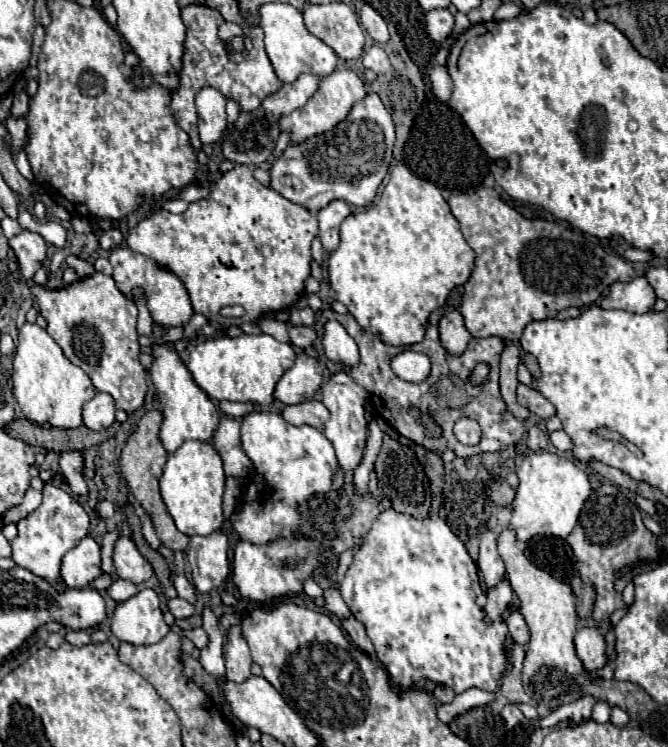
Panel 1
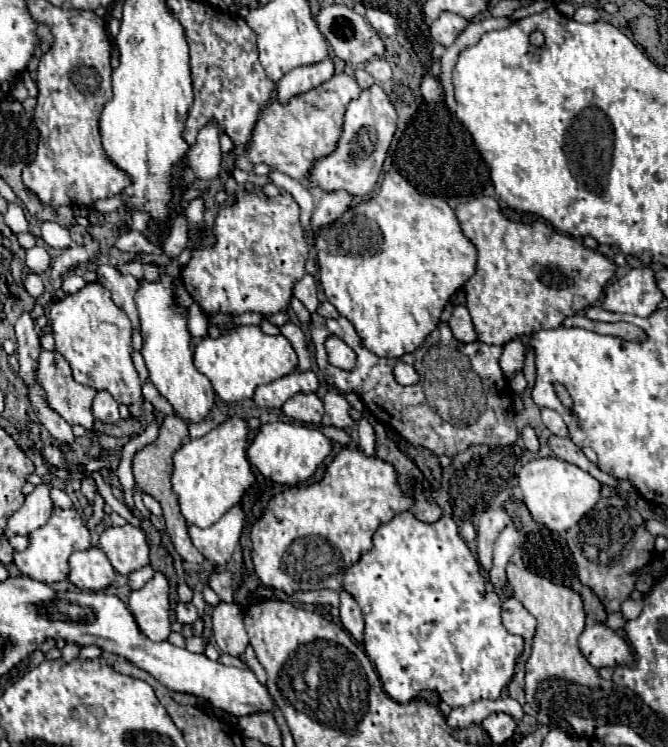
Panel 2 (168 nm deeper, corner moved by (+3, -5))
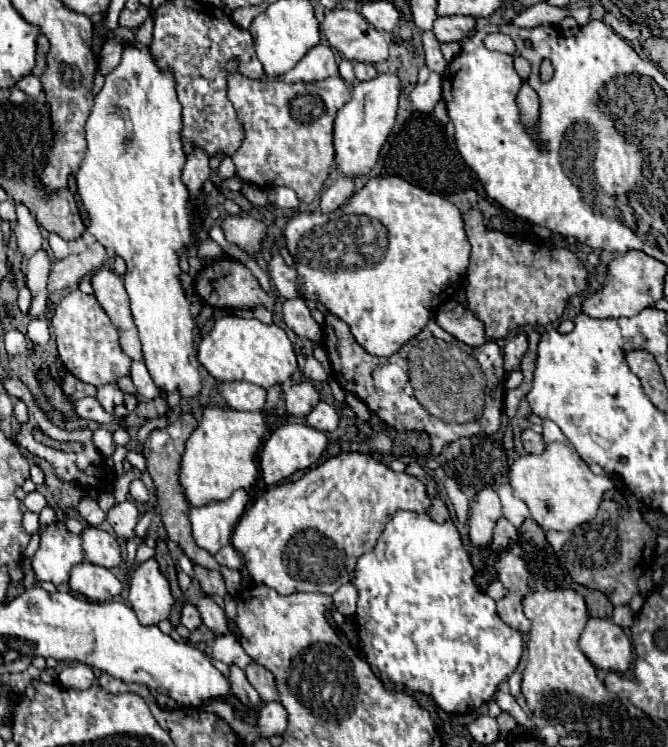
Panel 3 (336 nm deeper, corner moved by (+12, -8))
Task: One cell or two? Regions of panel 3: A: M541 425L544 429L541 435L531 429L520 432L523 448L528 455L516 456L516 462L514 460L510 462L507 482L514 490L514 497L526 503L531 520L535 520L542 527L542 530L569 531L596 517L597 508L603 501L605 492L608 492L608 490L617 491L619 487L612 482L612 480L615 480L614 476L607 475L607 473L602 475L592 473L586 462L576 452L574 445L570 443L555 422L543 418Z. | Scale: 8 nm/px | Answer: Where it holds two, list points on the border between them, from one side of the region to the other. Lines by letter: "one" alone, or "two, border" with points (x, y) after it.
A: two, border (541, 435), (545, 443), (543, 452), (528, 454)

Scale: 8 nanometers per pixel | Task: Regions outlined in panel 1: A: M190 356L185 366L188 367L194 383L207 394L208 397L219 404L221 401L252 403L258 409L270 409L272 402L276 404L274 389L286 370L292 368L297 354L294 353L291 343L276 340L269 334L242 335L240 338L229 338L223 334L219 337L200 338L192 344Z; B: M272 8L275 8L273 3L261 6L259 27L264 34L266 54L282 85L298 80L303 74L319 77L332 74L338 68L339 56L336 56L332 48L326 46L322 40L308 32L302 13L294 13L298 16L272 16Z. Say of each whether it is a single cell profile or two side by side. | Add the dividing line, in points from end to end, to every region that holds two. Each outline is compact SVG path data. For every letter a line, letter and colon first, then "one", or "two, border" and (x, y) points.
A: one
B: one

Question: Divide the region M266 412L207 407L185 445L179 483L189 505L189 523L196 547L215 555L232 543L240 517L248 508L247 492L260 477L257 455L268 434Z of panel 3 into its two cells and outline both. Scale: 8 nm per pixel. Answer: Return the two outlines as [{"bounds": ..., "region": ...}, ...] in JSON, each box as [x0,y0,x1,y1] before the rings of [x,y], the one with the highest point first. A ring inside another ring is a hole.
[{"bounds":[179,407,268,507],"region":[[[207,407],[185,445],[179,465],[179,483],[189,507],[228,500],[236,490],[248,491],[260,477],[257,455],[268,434],[266,412]]]},{"bounds":[189,489,249,555],"region":[[[240,489],[220,503],[207,504],[207,507],[189,507],[189,523],[196,547],[215,555],[232,543],[234,529],[249,504],[249,493]]]}]

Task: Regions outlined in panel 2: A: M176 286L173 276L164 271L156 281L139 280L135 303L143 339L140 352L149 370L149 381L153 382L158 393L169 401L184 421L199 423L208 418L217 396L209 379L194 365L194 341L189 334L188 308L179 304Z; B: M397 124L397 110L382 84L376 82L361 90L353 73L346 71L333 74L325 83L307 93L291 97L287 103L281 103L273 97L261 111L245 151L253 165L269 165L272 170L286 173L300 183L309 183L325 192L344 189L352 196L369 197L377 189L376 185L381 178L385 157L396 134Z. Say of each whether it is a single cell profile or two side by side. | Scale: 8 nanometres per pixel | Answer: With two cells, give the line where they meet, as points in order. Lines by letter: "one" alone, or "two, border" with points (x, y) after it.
A: one
B: two, border (362, 90), (345, 107), (342, 127), (335, 148), (313, 164), (308, 172), (308, 182)

